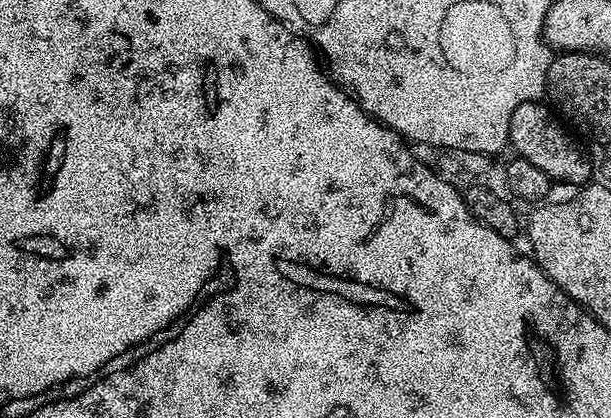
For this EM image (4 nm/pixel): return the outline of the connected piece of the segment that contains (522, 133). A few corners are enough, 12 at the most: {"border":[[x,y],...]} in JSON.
{"border":[[540,102],[511,113],[509,142],[550,180],[588,184],[584,153]]}

